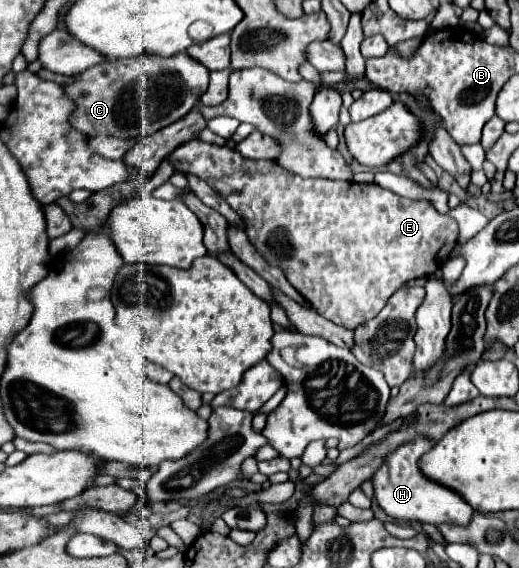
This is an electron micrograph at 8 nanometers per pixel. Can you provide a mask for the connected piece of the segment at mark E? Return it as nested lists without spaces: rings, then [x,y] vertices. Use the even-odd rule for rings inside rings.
[[[190,140],[178,146],[172,162],[178,172],[190,172],[218,190],[230,202],[232,210],[246,220],[248,228],[262,228],[264,224],[264,242],[252,242],[260,256],[278,264],[288,282],[306,298],[306,302],[312,304],[316,312],[350,330],[372,320],[404,282],[426,278],[440,270],[444,260],[448,262],[456,244],[456,220],[438,214],[430,202],[402,198],[378,184],[308,180],[280,168],[276,162],[248,160],[228,146],[216,146],[202,140]]]

